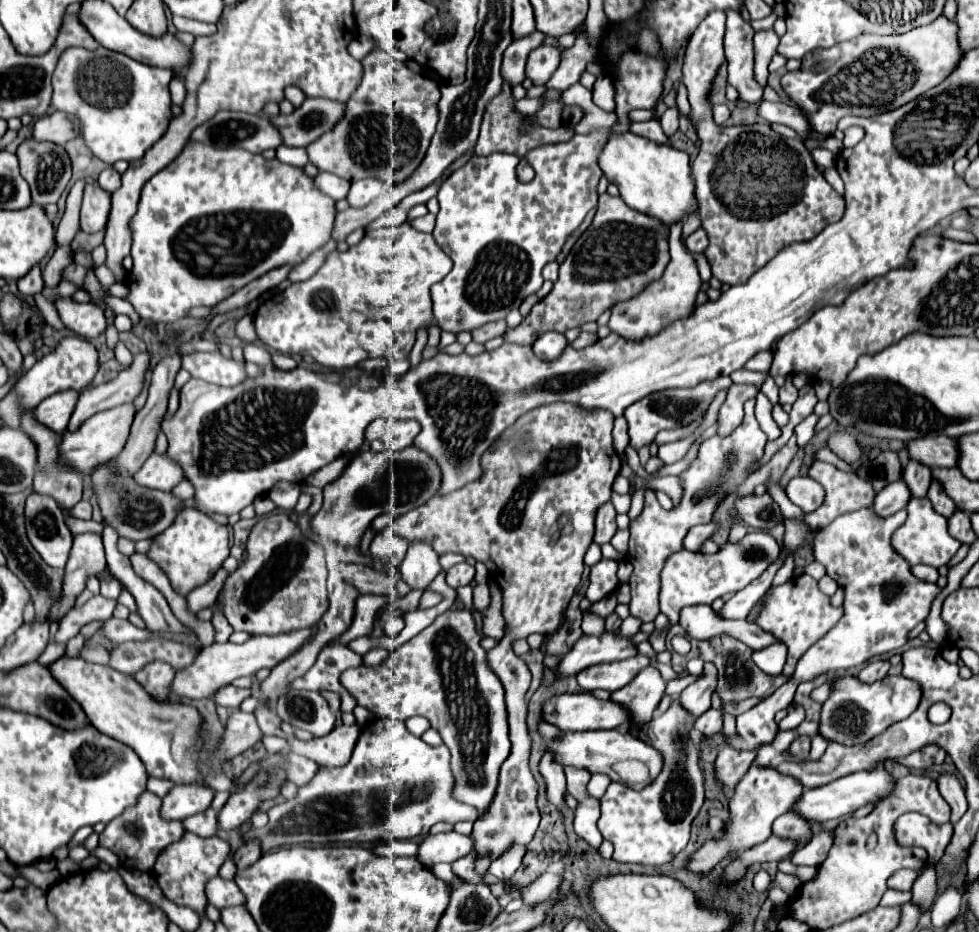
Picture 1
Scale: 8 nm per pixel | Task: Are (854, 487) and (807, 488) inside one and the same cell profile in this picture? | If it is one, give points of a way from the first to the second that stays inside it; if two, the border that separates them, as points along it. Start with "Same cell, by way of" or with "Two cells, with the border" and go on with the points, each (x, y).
Two cells, with the border (805, 514), (812, 513), (820, 508), (825, 500), (824, 487), (809, 476)

